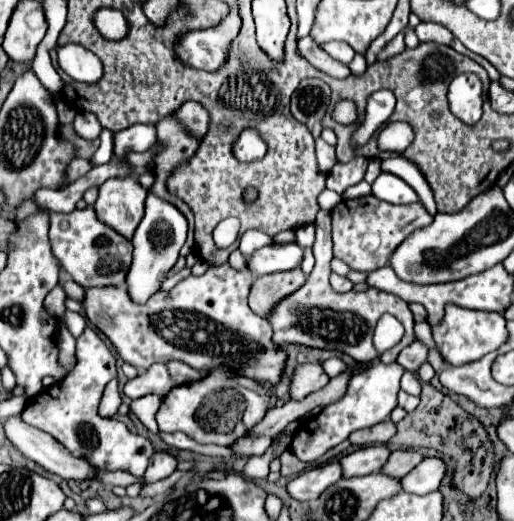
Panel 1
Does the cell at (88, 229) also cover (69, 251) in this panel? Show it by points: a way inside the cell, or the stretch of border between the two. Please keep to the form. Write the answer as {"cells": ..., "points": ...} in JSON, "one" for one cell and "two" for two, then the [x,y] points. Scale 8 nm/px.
{"cells":"one","points":[[79,239]]}

